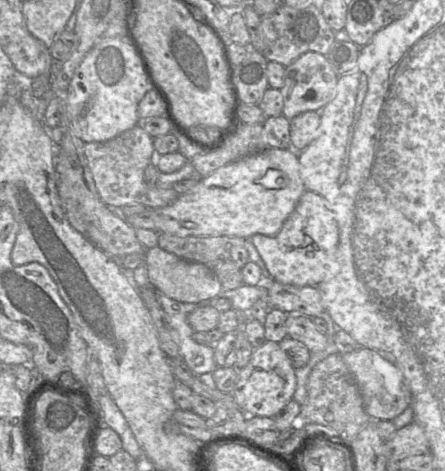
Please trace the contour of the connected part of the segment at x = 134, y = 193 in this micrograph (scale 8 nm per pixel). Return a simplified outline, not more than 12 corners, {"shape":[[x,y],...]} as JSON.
{"shape":[[139,124],[84,153],[107,206],[158,209],[179,197],[151,189],[153,138]]}

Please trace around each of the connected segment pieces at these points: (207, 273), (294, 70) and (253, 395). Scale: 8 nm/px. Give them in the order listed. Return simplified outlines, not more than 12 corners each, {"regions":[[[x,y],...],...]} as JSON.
{"regions":[[[159,246],[146,249],[153,288],[198,303],[222,291],[208,267]],[[307,52],[286,67],[287,119],[321,111],[339,75],[325,55]],[[279,343],[253,349],[232,396],[272,418],[293,399],[295,369]]]}

